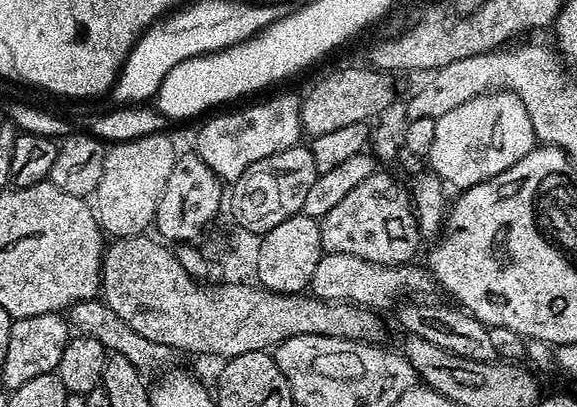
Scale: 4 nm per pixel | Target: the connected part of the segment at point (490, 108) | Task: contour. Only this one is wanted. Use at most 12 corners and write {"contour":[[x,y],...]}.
{"contour":[[478,94],[435,119],[430,169],[468,190],[537,145],[525,104]]}

